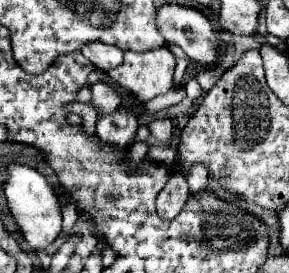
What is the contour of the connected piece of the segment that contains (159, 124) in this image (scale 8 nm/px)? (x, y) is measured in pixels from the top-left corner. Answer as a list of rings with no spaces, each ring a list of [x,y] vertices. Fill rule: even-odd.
[[[156,119],[156,121],[152,121],[152,123],[148,125],[148,129],[150,129],[152,139],[154,139],[156,143],[168,145],[168,141],[170,141],[170,137],[172,137],[174,125],[172,125],[170,119]]]

